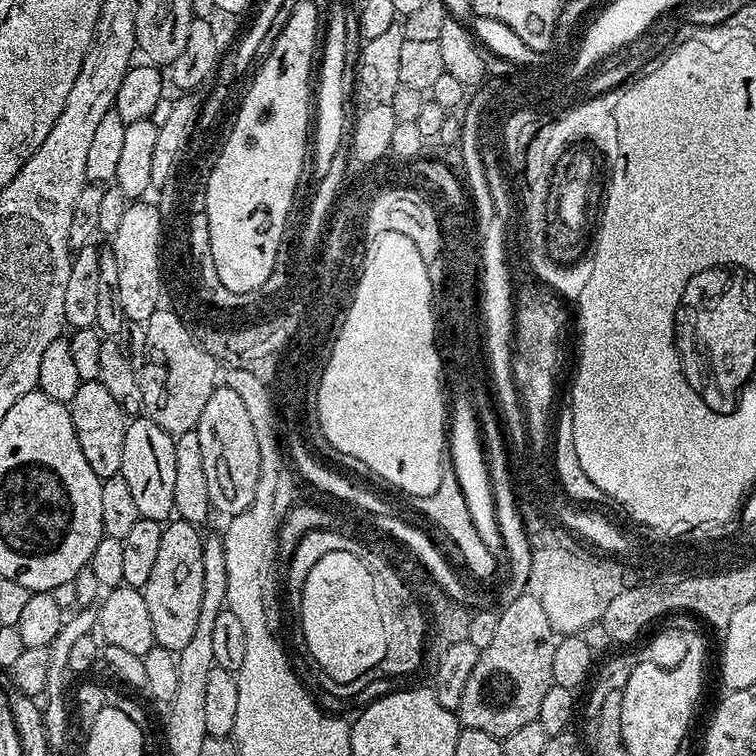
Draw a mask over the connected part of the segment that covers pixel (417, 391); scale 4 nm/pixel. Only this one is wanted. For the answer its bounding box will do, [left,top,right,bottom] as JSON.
[317,230,446,497]

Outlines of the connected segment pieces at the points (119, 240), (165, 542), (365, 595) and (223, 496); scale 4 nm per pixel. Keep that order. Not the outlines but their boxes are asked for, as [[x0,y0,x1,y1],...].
[[110,202,161,322],[142,518,205,654],[298,552,386,684],[194,386,260,518]]

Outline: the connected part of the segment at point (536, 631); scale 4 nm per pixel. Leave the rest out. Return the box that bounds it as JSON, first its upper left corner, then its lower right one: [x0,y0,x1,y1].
[458,594,558,738]

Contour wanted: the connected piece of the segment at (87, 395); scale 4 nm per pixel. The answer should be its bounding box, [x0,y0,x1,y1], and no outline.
[70,380,130,481]

